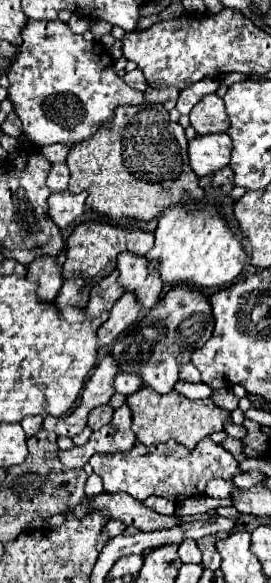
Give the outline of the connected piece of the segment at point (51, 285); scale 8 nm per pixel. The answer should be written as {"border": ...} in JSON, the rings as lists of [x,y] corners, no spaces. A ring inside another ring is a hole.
{"border":[[[64,252],[60,256],[44,256],[37,258],[28,267],[27,272],[34,273],[33,276],[38,277],[38,298],[44,302],[54,302],[54,298],[58,296],[58,290],[62,288],[62,264],[64,264],[66,256]]]}

